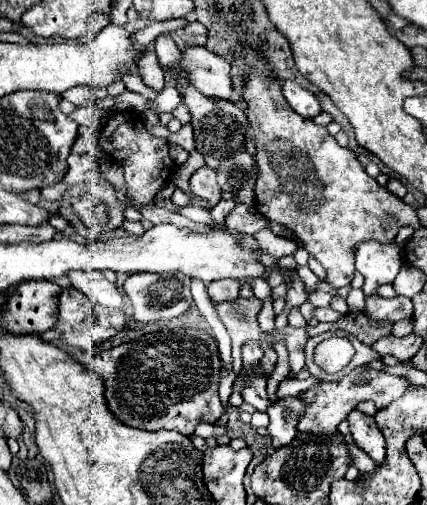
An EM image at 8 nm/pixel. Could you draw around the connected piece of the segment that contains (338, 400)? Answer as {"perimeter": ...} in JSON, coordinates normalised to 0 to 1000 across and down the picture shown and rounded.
{"perimeter":[[[843,725],[829,729],[820,741],[810,741],[801,752],[792,756],[749,756],[745,764],[717,772],[703,780],[703,788],[712,792],[717,808],[693,840],[698,855],[735,855],[735,859],[782,859],[787,844],[810,832],[810,824],[852,792],[871,792],[881,800],[881,808],[904,808],[918,792],[932,792],[951,768],[956,768],[956,752],[941,745],[918,745],[890,733],[876,733],[867,725]]]}

